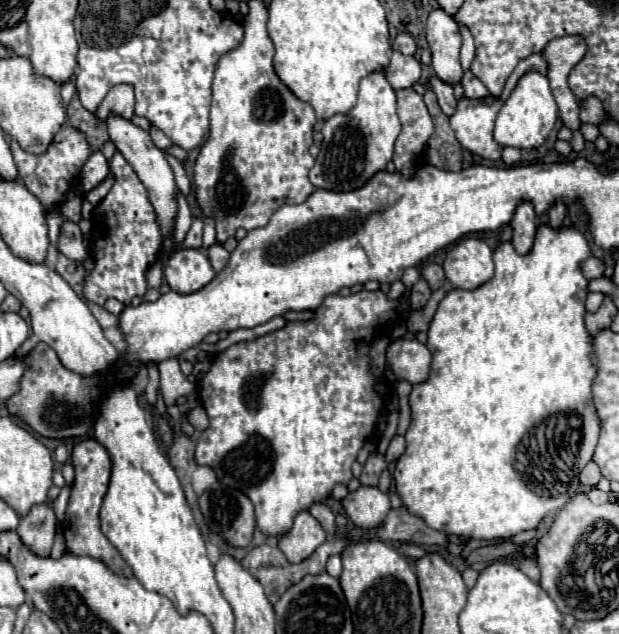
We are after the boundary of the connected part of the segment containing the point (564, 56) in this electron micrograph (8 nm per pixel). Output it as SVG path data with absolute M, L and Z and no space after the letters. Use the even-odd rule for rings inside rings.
M572 34L572 36L550 40L546 50L542 52L542 56L550 62L548 80L550 80L552 94L558 102L560 118L570 130L580 128L580 118L578 118L578 100L568 86L568 74L584 58L586 50L588 46L584 38L578 34Z

